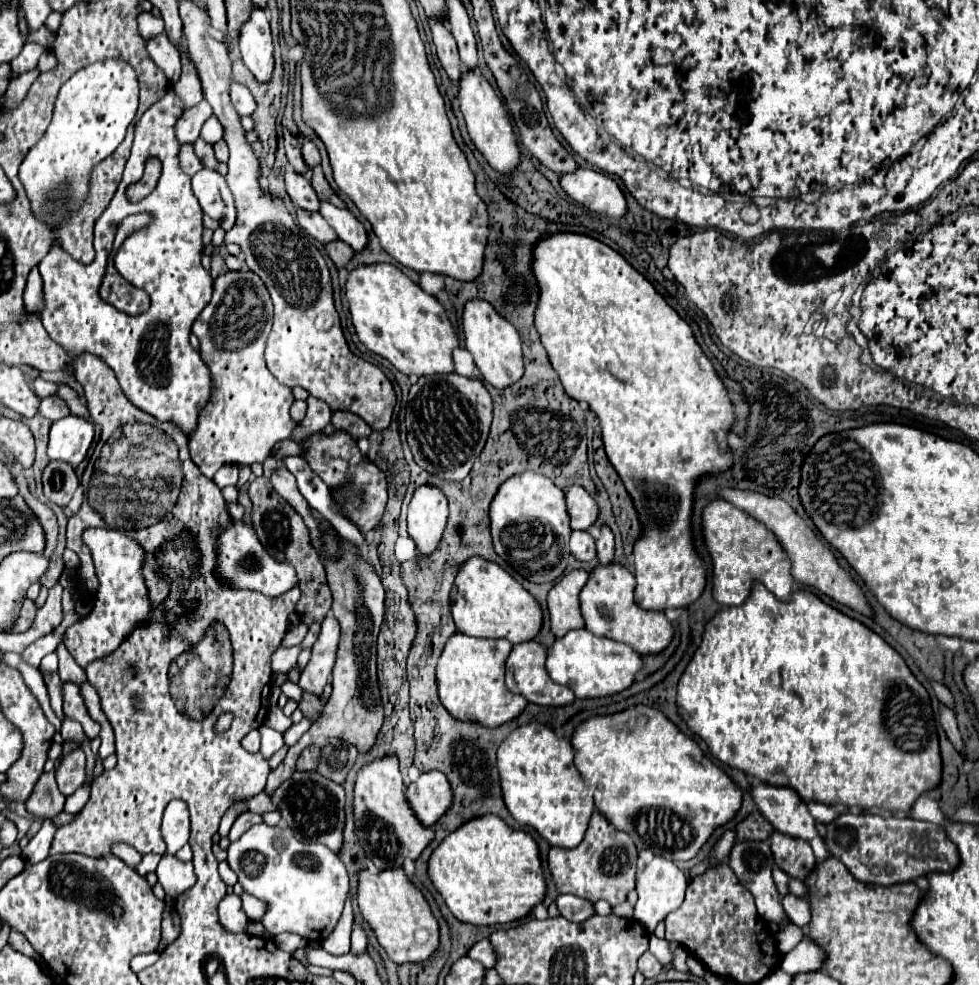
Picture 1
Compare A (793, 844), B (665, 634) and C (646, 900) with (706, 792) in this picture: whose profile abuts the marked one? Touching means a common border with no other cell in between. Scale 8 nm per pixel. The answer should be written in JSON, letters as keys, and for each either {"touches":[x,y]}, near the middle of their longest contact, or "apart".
{"A":"apart","B":"apart","C":{"touches":[667,858]}}

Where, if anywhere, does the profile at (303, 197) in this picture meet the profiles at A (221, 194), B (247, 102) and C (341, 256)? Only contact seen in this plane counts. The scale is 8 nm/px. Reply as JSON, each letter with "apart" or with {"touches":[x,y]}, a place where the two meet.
{"A":"apart","B":"apart","C":"apart"}

